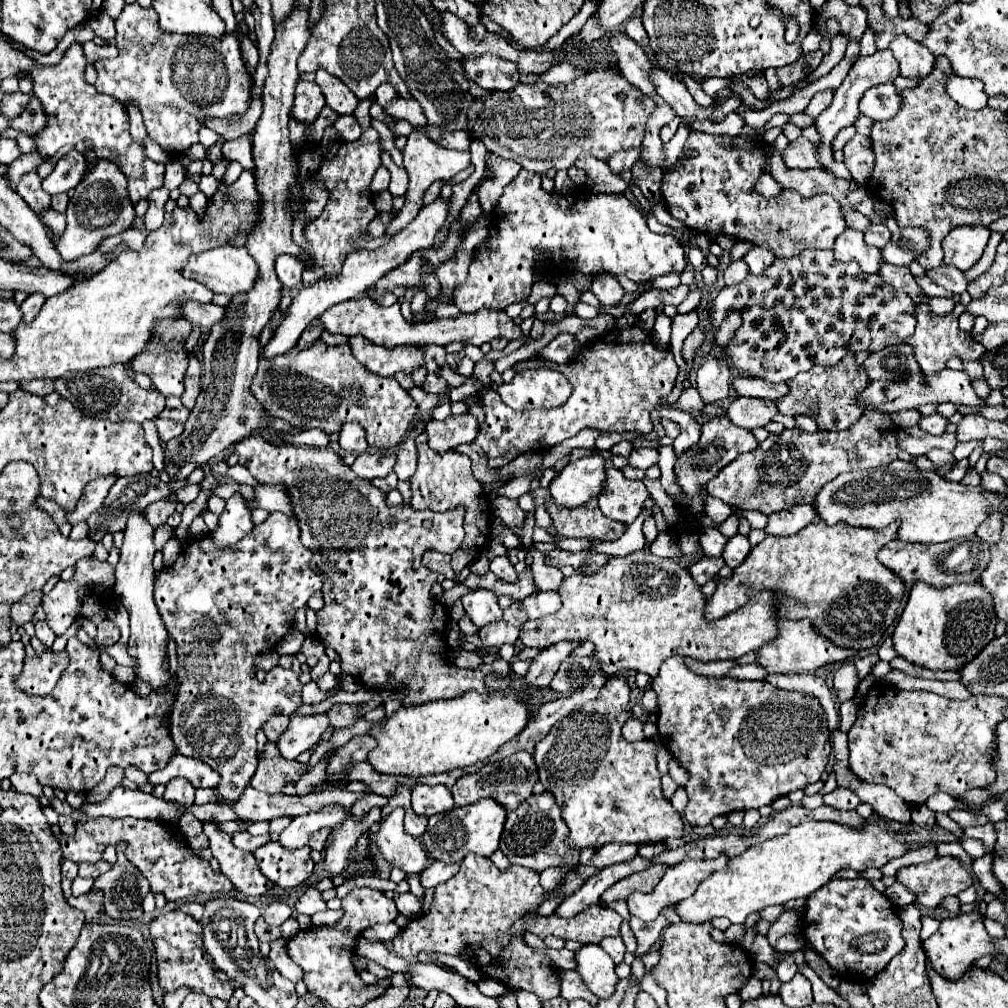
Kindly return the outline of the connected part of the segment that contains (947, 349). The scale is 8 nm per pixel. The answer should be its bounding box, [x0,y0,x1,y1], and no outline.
[905,302,987,374]

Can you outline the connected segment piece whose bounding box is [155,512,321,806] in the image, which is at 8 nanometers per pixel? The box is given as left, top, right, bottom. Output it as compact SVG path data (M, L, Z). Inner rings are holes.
M281 512L269 514L269 518L239 540L235 548L217 550L209 538L189 540L183 548L185 550L181 550L175 564L165 566L155 580L155 604L179 650L177 676L181 686L171 712L171 736L179 754L199 758L221 776L217 784L217 802L233 806L257 768L257 730L267 718L277 716L279 712L289 716L301 706L303 684L293 670L273 668L267 672L265 682L257 682L257 678L253 678L253 660L257 654L271 648L269 638L283 638L291 630L295 612L303 608L317 590L321 590L321 578L309 566L313 554L299 540L295 518ZM233 688L239 688L237 694L227 698Z

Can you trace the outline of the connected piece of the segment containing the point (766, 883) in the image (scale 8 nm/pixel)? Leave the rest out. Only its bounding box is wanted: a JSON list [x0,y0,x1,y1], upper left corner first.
[677,822,909,924]

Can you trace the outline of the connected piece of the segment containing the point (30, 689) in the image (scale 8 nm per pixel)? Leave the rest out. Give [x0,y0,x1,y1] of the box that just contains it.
[15,652,69,696]

